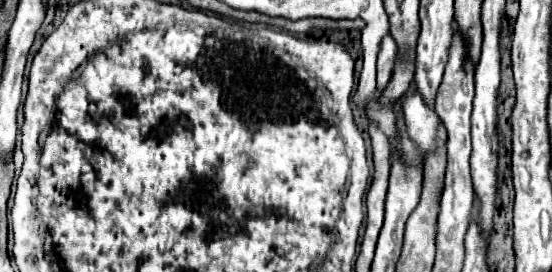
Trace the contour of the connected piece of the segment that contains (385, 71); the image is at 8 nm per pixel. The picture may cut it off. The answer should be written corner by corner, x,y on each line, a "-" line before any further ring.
385,36
377,60
377,88
385,88
389,84
395,60
397,60
397,42
391,36

